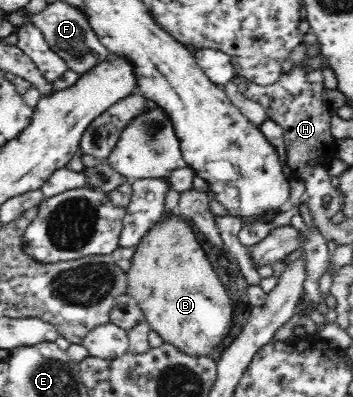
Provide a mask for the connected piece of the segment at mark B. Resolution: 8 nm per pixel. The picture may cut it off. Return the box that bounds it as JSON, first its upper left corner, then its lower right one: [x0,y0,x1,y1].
[126,216,233,356]

